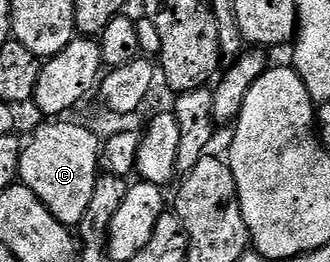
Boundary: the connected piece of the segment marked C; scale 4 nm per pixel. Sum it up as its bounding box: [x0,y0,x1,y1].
[18,121,102,228]

